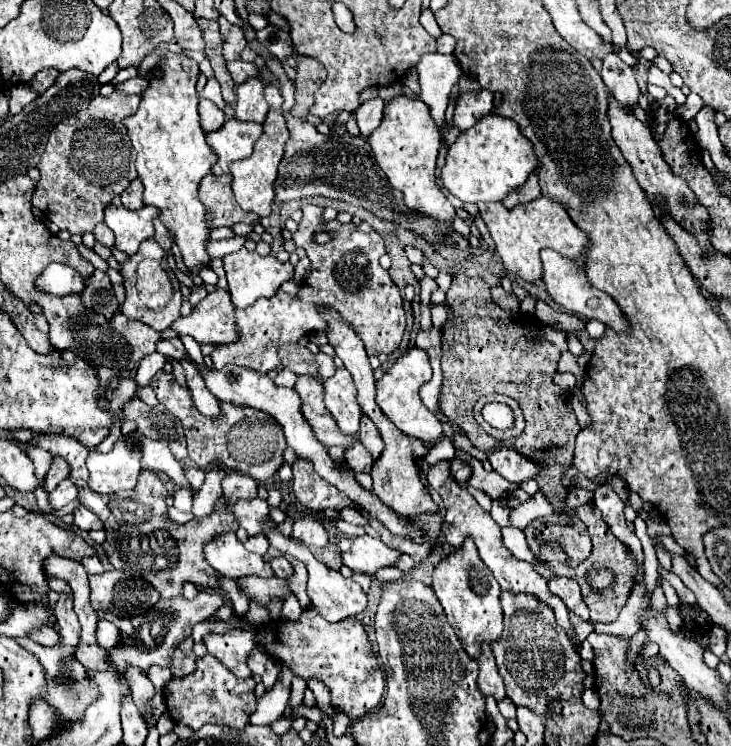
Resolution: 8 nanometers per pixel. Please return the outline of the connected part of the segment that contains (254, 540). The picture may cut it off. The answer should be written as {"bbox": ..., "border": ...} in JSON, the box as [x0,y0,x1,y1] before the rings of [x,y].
{"bbox":[244,533,268,555],"border":[[[264,533],[262,535],[252,535],[252,537],[248,537],[248,541],[244,543],[244,547],[248,551],[252,551],[252,553],[266,555],[266,551],[268,551],[268,539],[266,539]]]}

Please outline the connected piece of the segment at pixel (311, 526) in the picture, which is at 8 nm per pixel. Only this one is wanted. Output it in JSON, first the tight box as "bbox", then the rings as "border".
{"bbox":[292,517,328,549],"border":[[[304,517],[294,523],[292,539],[296,543],[310,547],[310,549],[320,549],[320,547],[328,545],[328,535],[326,535],[324,525],[316,519],[310,519],[310,517]]]}

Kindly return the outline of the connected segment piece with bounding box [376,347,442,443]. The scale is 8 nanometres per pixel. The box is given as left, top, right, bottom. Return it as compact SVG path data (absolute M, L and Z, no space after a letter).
M414 347L410 349L406 355L402 355L392 369L388 369L384 373L384 377L376 383L376 403L382 409L382 413L406 435L416 437L424 443L434 443L442 437L442 423L438 421L438 417L426 409L426 405L422 403L418 389L420 385L424 385L426 381L430 381L432 377L432 369L430 369L430 361L428 355Z

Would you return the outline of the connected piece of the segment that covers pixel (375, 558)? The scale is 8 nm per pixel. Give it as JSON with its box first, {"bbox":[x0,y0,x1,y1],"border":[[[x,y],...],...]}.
{"bbox":[342,535,400,575],"border":[[[362,535],[352,541],[350,551],[342,553],[342,563],[352,571],[374,575],[382,567],[396,567],[400,555],[400,551],[386,547],[382,539]]]}

